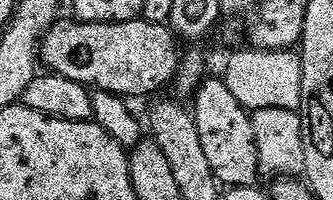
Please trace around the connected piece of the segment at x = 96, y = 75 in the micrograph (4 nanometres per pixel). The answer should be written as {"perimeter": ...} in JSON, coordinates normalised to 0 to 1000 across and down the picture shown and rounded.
{"perimeter":[[[423,85],[390,110],[207,105],[165,110],[120,215],[120,310],[147,365],[375,495],[447,495],[471,450],[502,445],[535,370],[541,195],[508,125],[432,110]]]}

